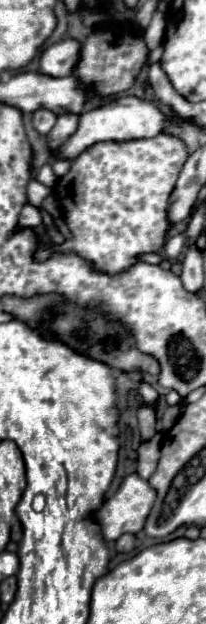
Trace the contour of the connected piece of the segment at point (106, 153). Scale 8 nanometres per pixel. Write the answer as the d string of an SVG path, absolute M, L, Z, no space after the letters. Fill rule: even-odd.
M159 133L159 135L137 139L137 141L125 141L125 143L107 142L96 143L91 151L85 155L79 155L73 161L73 167L65 177L61 177L61 183L55 187L55 195L63 207L65 223L71 231L71 237L63 243L43 243L35 251L35 261L45 263L55 253L75 253L81 259L89 261L91 267L97 273L105 275L119 275L129 271L133 265L139 263L139 255L145 253L157 253L163 249L167 233L171 231L169 221L169 197L175 189L179 171L183 163L187 161L189 151L185 141L181 141L175 135Z

